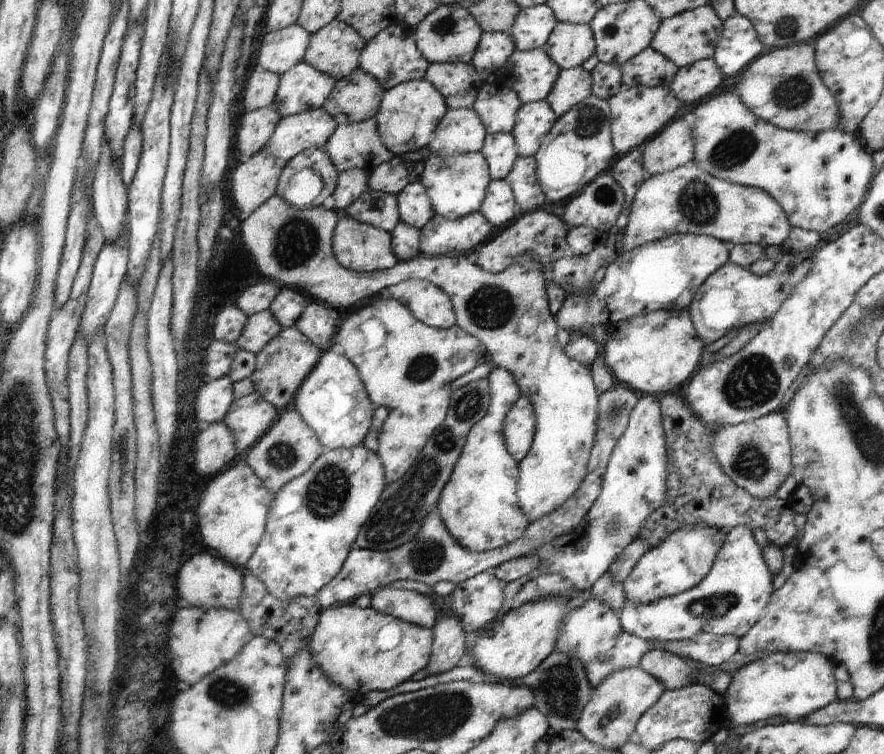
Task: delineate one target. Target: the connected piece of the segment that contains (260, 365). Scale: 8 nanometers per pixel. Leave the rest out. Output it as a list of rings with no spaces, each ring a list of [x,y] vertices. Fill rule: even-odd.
[[[295,326],[283,327],[277,336],[271,338],[270,342],[256,355],[255,369],[250,376],[255,392],[261,394],[266,402],[281,412],[292,402],[298,387],[316,366],[321,356],[321,350]]]

